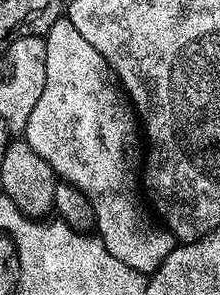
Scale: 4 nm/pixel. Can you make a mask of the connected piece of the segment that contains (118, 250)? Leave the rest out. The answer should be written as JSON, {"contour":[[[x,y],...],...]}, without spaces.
{"contour":[[[64,17],[55,22],[53,29],[49,29],[45,38],[47,41],[47,48],[45,49],[47,84],[45,85],[45,93],[41,93],[41,101],[37,101],[33,113],[29,113],[29,121],[25,132],[26,141],[40,157],[45,157],[45,161],[49,161],[49,165],[62,182],[77,185],[77,189],[81,189],[81,193],[85,193],[85,197],[89,197],[89,201],[93,201],[97,235],[98,238],[102,239],[105,249],[109,249],[109,253],[113,253],[113,257],[117,257],[117,261],[129,265],[129,269],[137,269],[141,274],[149,277],[165,261],[165,257],[169,257],[171,250],[177,246],[177,240],[170,231],[161,229],[160,224],[153,218],[150,210],[147,210],[148,212],[139,211],[139,195],[141,199],[141,127],[137,122],[136,112],[133,110],[128,96],[121,93],[120,84],[117,82],[111,67],[105,61],[105,57],[101,57],[101,53],[97,53],[97,49],[93,49],[93,45],[89,45],[89,41],[85,41],[85,37],[81,37],[81,33],[77,33],[77,29],[73,29],[73,25],[68,19]]]}

